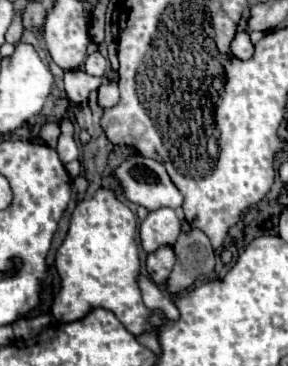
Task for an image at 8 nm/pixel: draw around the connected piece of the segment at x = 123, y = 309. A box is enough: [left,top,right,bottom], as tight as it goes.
[52,188,152,336]

